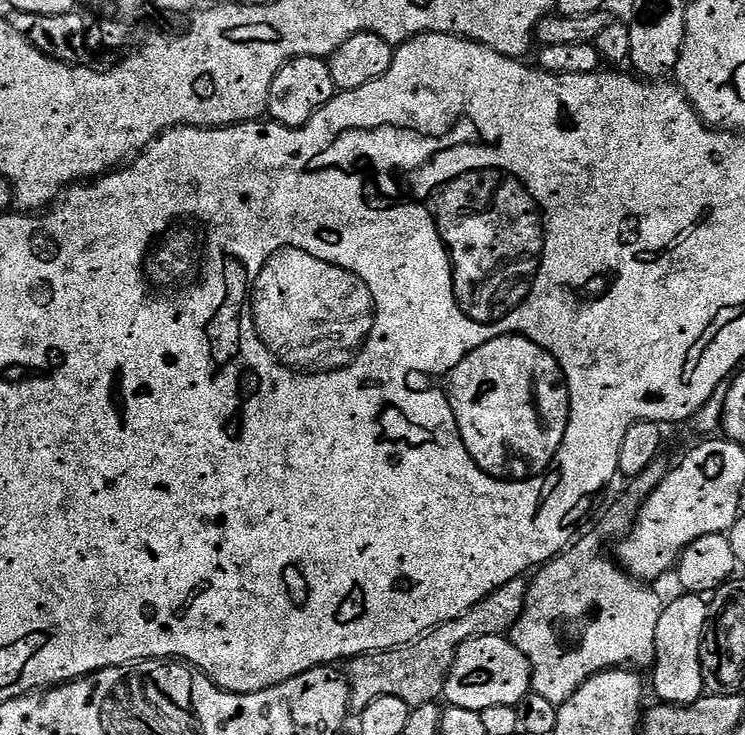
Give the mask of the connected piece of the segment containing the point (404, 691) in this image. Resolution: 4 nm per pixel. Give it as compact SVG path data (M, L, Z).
M523 579L512 580L506 586L494 590L476 607L462 614L454 622L439 624L427 636L403 648L391 648L385 652L371 652L365 656L353 656L346 664L348 684L352 688L352 712L366 710L374 698L402 698L408 707L435 704L443 697L446 678L454 666L456 649L468 640L479 636L504 636L524 612L524 597L528 595L528 584Z

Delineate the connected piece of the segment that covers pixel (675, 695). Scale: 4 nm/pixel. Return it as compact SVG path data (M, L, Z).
M680 594L677 600L668 600L662 610L662 618L658 618L658 626L656 627L656 663L651 669L652 684L650 680L650 688L656 691L655 699L665 704L696 704L700 701L700 697L705 695L706 685L704 682L704 663L700 660L700 654L704 650L704 633L708 630L710 623L710 604L703 595L700 594Z

